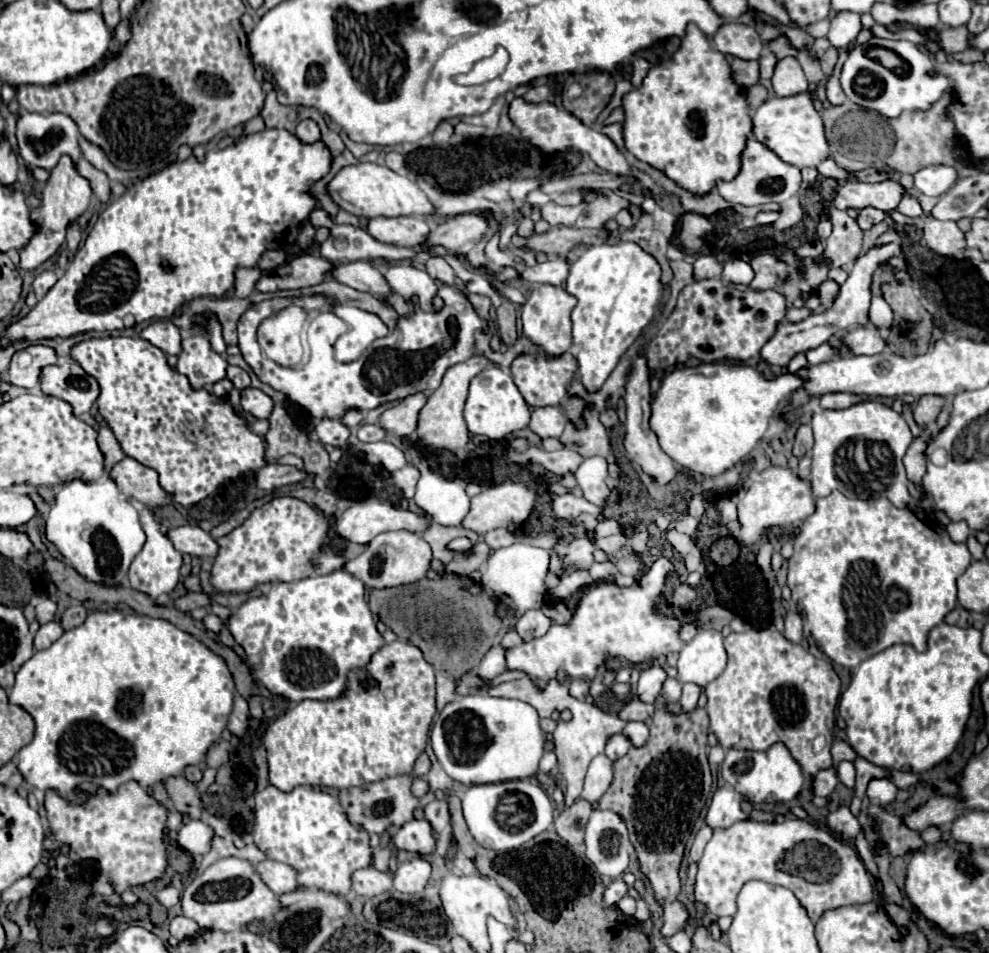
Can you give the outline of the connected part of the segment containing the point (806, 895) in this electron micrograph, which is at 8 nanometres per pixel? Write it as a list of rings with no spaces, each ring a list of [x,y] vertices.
[[[796,817],[787,818],[782,824],[742,820],[742,822],[732,824],[732,828],[714,832],[704,848],[704,856],[698,862],[694,896],[698,902],[706,904],[712,914],[734,916],[736,896],[738,896],[740,888],[750,880],[764,880],[768,884],[778,884],[778,886],[792,890],[812,922],[820,920],[822,912],[828,908],[872,902],[872,882],[870,882],[870,876],[868,876],[860,856],[856,854],[856,850],[852,850],[850,846],[836,840],[828,830]]]

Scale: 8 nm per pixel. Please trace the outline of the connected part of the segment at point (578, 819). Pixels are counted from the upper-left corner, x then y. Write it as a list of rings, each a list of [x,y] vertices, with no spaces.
[[[578,798],[570,808],[566,808],[556,820],[554,830],[556,834],[568,844],[582,844],[584,842],[584,824],[592,812],[592,804],[588,800]]]

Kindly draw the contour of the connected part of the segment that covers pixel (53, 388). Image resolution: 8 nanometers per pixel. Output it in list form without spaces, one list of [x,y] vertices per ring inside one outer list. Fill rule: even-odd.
[[[74,360],[62,366],[48,366],[42,372],[42,390],[50,396],[66,400],[74,408],[74,416],[86,414],[98,398],[98,382],[86,374]]]

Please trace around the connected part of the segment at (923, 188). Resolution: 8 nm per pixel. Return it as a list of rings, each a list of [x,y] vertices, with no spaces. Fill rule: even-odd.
[[[926,166],[914,174],[914,188],[926,196],[942,196],[954,182],[958,174],[948,166]]]

